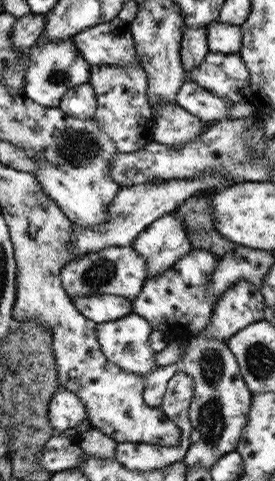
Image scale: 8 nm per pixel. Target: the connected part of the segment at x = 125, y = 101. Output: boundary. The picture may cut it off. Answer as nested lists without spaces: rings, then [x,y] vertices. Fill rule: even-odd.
[[[91,65],[88,83],[93,87],[97,101],[93,118],[115,142],[117,153],[131,154],[137,150],[141,151],[143,146],[153,141],[155,114],[148,103],[147,75],[145,69],[139,65]]]

